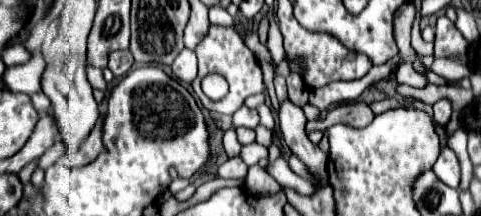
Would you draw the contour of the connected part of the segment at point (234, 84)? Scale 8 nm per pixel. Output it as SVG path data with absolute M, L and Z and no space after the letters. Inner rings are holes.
M211 26L207 38L197 46L195 52L197 52L197 60L199 60L199 74L197 74L197 78L193 80L191 86L193 86L195 94L199 96L199 100L203 102L203 106L207 110L219 112L219 114L229 114L231 116L235 110L239 110L243 106L246 98L263 91L264 82L260 64L251 50L245 45L241 34L234 26ZM237 46L241 46L241 48L237 50ZM213 72L225 76L225 80L229 82L229 94L223 100L219 100L219 102L207 98L201 92L201 78L207 76L207 74L213 74Z

